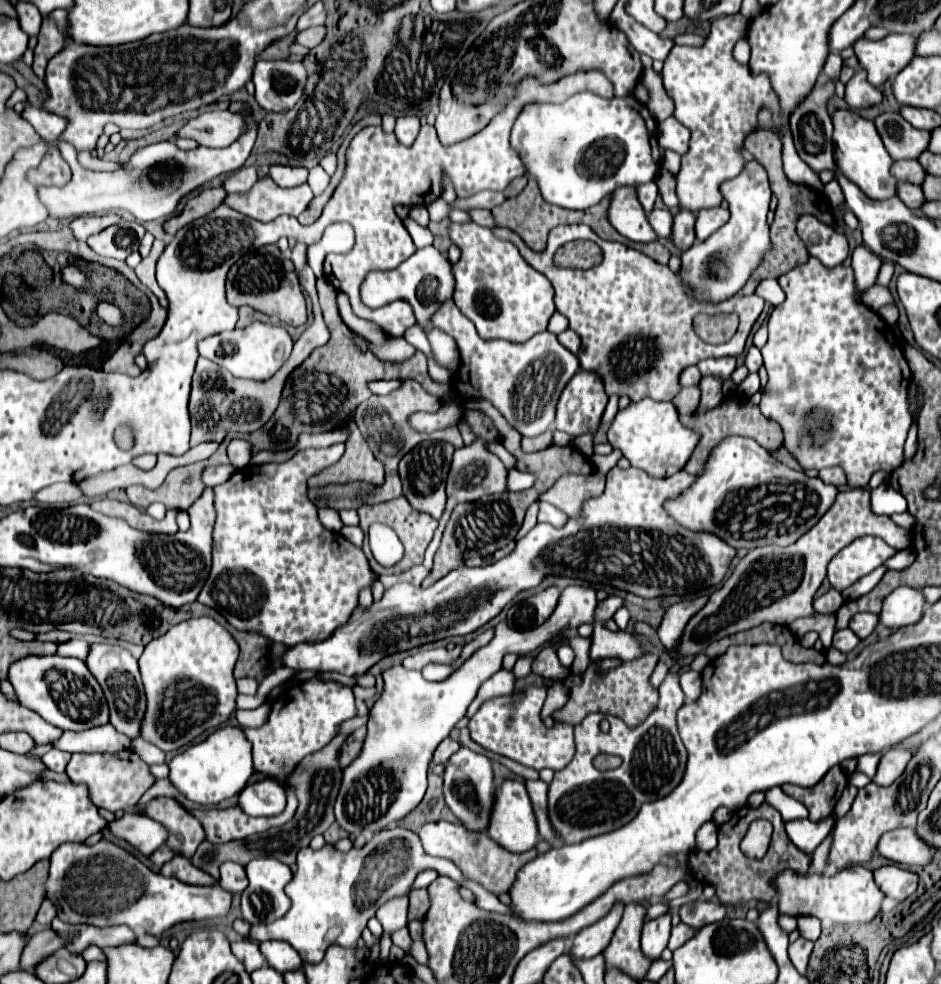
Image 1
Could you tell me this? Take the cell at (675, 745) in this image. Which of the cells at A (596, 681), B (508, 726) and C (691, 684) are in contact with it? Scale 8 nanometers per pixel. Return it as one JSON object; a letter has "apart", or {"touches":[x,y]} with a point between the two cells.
{"A":{"touches":[620,717]},"B":{"touches":[574,752]},"C":{"touches":[681,687]}}

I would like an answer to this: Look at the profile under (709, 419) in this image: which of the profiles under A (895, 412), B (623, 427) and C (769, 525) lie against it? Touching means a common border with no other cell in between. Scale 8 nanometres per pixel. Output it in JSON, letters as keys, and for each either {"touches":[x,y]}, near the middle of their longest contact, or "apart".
{"A":{"touches":[774,421]},"B":{"touches":[694,431]},"C":{"touches":[735,435]}}

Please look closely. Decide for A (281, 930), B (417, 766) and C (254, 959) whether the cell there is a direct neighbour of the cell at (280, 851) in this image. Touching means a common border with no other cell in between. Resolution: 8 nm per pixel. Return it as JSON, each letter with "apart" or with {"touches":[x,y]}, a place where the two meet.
{"A":{"touches":[300,850]},"B":{"touches":[337,795]},"C":"apart"}

